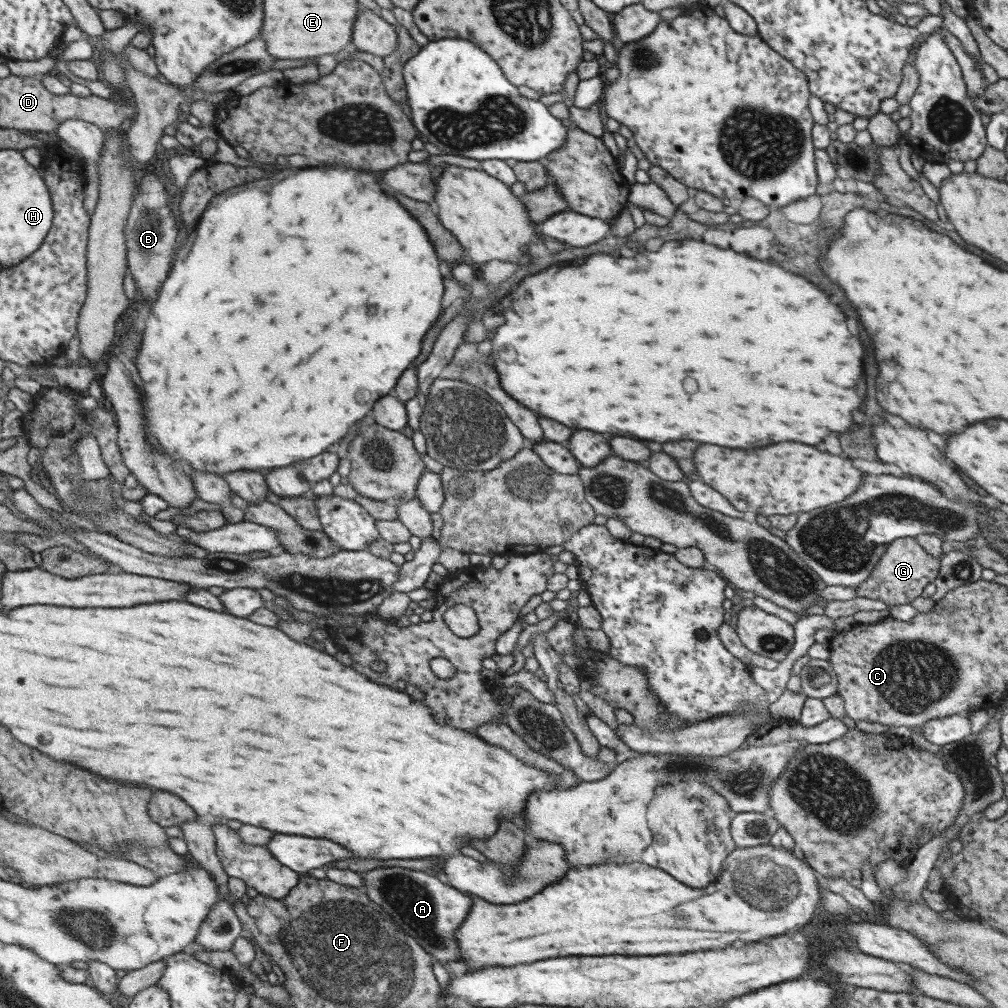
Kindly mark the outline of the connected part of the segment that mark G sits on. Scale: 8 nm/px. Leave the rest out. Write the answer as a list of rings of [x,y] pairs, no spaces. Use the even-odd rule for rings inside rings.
[[[913,537],[895,539],[887,545],[869,576],[855,586],[856,596],[886,602],[889,607],[910,604],[914,598],[920,596],[927,584],[935,580],[937,570],[939,558],[925,552]]]

